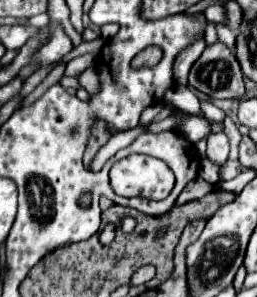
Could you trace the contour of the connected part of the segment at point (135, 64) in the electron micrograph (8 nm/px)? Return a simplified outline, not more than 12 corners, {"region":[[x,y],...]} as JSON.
{"region":[[148,46],[132,60],[132,68],[156,66],[162,58],[160,48]]}

